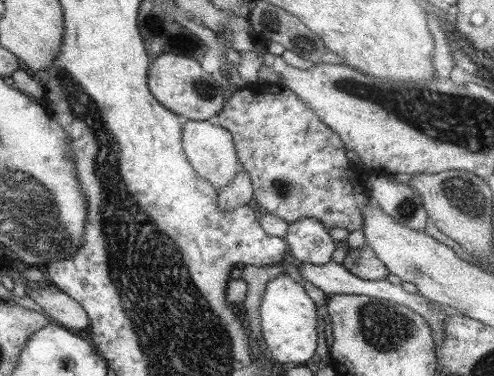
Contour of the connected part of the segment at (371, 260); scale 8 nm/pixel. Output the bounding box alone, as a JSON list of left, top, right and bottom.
[341,243,388,280]

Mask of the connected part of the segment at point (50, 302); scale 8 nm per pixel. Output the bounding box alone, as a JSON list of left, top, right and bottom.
[25,286,88,332]

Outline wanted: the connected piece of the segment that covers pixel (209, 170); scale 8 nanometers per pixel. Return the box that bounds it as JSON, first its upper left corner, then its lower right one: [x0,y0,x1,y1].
[181,121,241,191]

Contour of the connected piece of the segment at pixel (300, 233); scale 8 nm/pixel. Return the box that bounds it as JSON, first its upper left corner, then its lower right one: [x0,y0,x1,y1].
[282,218,337,265]

